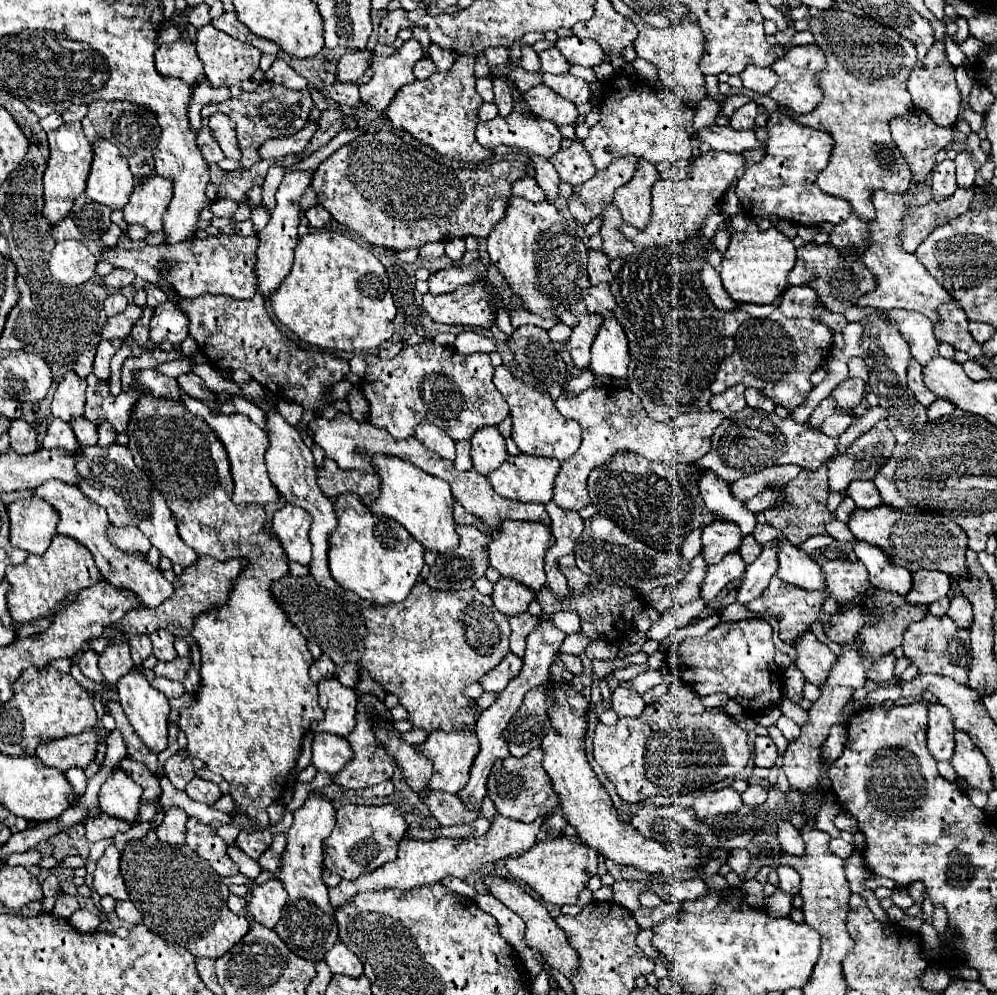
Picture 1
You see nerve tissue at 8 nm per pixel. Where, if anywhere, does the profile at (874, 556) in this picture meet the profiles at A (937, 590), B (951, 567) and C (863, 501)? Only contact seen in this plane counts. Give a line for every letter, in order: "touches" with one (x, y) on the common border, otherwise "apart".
A: touches (911, 584)
B: touches (886, 554)
C: apart

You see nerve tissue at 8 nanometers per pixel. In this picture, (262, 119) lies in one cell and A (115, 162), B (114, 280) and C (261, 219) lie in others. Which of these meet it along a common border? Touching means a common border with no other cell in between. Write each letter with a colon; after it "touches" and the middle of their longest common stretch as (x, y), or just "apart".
A: apart
B: apart
C: apart

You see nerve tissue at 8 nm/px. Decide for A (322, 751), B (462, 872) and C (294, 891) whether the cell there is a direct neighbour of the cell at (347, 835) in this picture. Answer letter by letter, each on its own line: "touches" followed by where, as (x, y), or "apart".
A: apart
B: touches (376, 867)
C: touches (327, 836)

